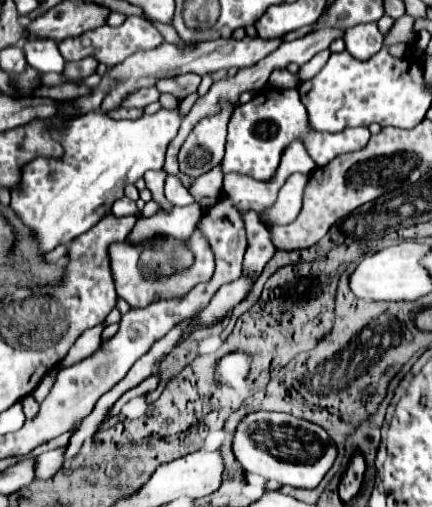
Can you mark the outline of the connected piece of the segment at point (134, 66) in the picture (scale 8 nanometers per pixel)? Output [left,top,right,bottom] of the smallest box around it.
[100,37,282,113]

